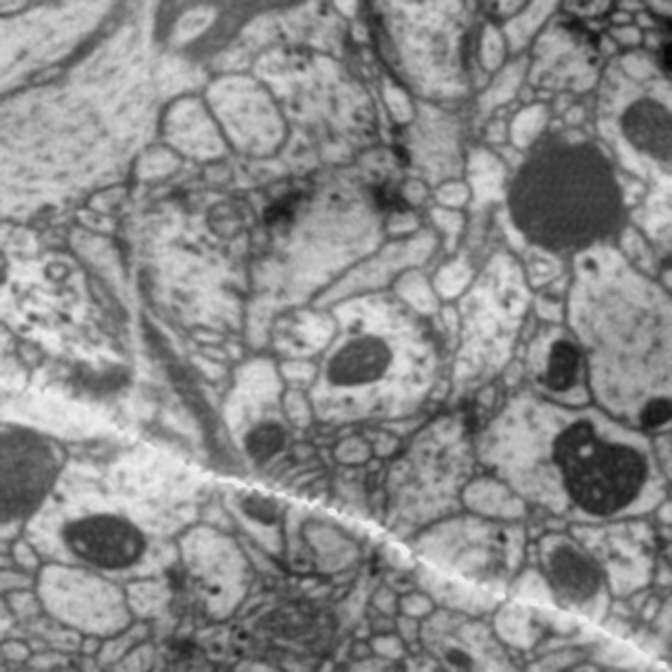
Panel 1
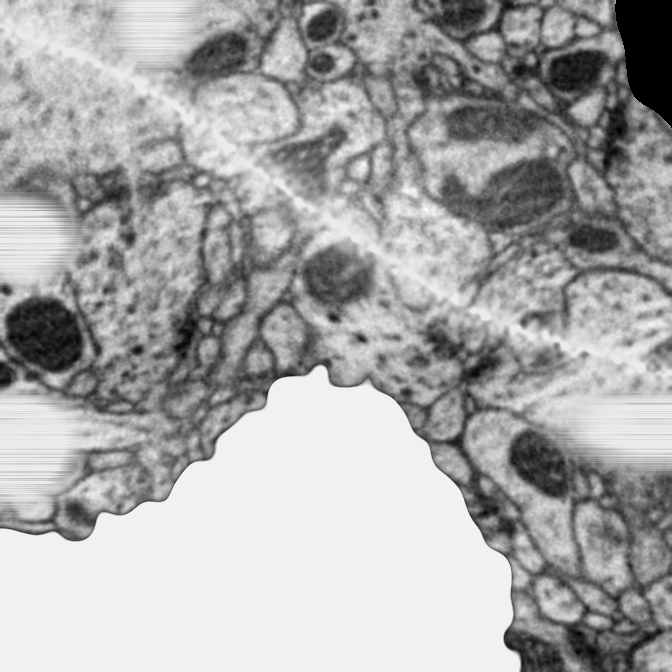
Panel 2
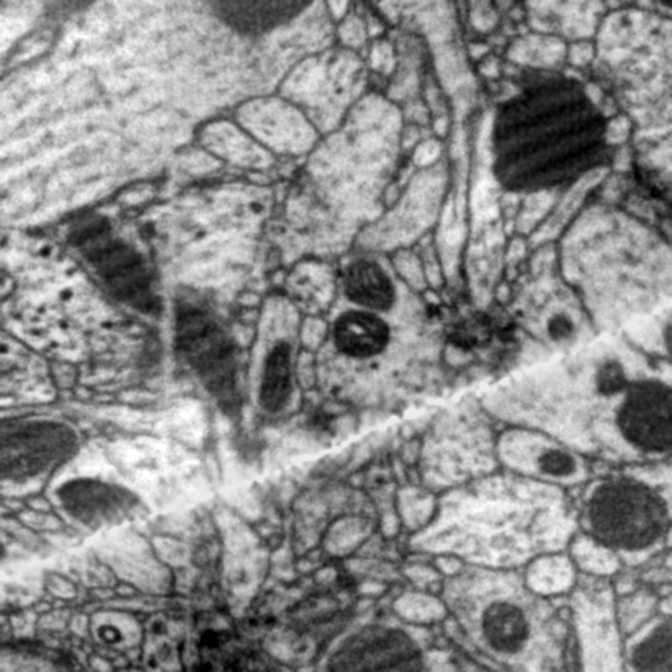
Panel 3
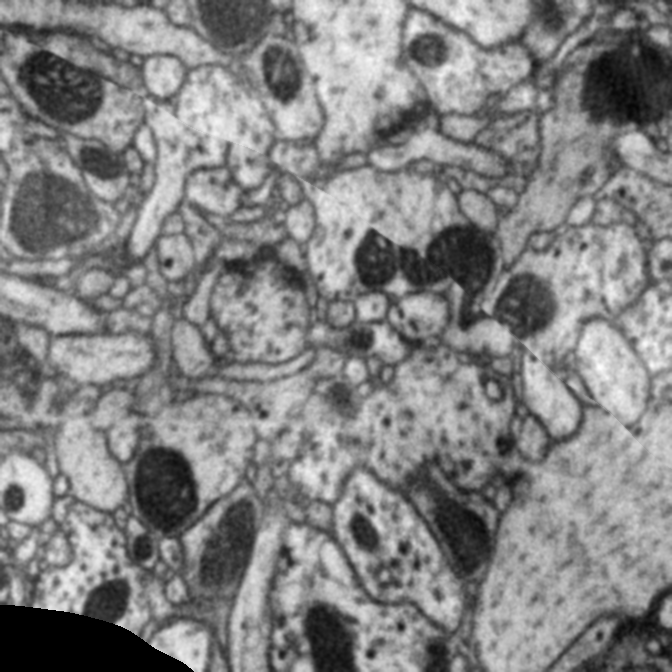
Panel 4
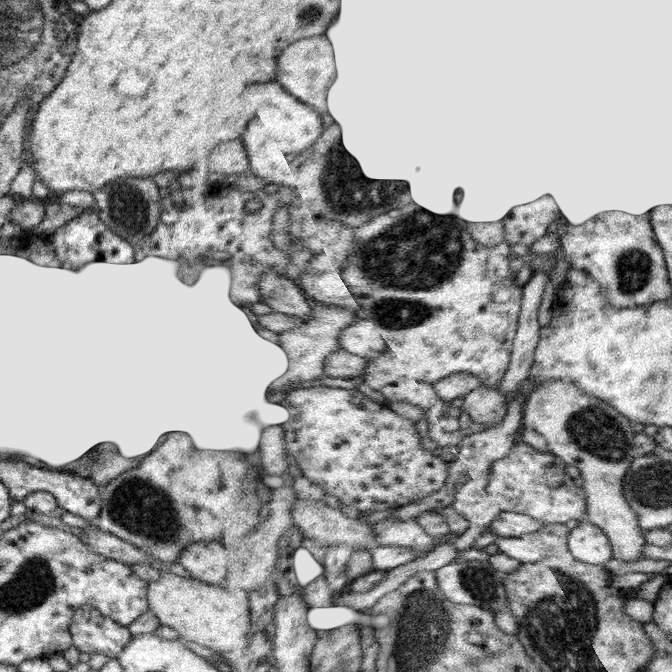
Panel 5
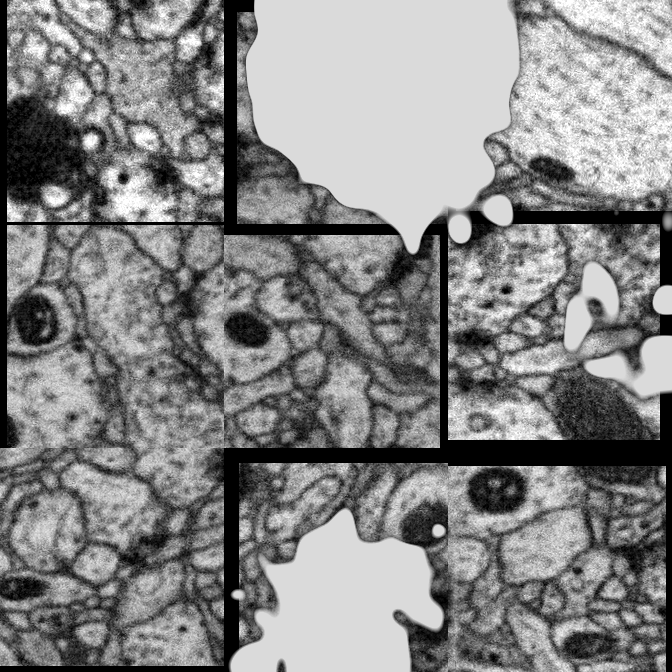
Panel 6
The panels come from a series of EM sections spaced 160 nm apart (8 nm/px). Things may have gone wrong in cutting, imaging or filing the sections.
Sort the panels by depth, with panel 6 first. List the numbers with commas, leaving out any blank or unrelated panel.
6, 1, 3, 4, 5, 2

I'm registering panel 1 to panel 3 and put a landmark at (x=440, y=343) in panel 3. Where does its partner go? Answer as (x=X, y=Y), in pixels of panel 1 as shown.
(x=442, y=375)

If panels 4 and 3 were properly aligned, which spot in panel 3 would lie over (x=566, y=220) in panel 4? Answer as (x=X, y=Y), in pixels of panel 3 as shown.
(x=409, y=175)

